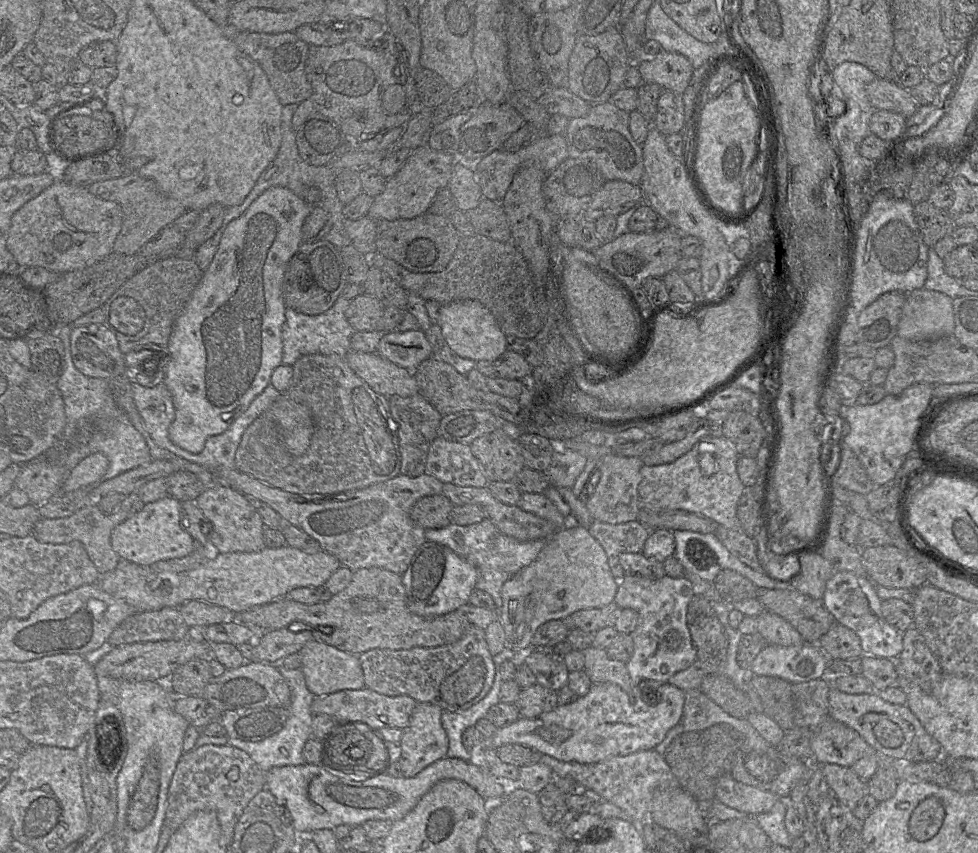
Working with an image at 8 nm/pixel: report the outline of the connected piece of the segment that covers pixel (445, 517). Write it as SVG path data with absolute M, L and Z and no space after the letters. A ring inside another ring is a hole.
M442 494L425 496L413 505L410 517L424 529L439 529L451 523L452 507L451 501Z

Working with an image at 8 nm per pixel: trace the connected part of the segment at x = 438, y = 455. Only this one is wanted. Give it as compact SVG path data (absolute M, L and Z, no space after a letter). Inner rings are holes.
M437 437L429 447L425 473L461 487L486 487L488 479L470 445Z

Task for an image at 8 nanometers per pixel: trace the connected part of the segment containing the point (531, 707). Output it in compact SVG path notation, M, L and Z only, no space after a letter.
M538 683L520 690L514 703L522 718L537 718L558 706L557 691Z

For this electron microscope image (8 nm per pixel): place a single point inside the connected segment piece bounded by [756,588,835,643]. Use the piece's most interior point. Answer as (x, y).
(808, 615)

